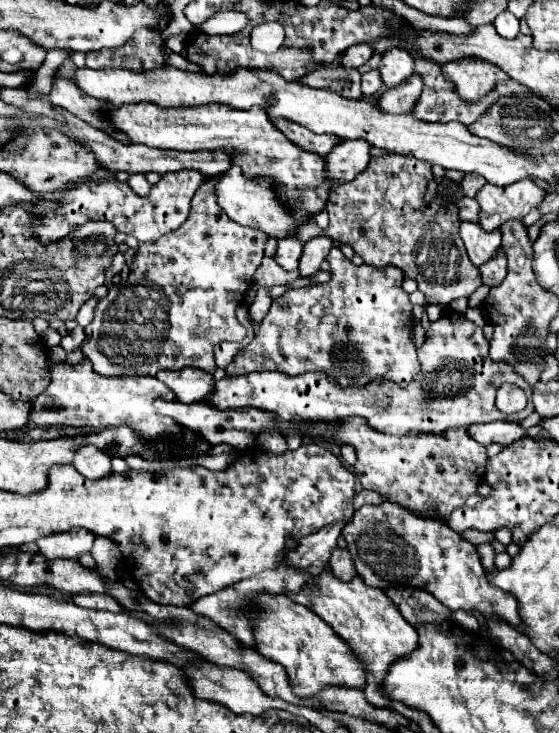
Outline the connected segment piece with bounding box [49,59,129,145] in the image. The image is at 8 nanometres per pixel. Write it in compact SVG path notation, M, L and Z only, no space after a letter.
M67 59L59 67L59 71L55 75L55 81L53 81L53 89L49 93L49 101L55 103L55 105L59 105L59 107L63 107L63 109L67 109L67 111L71 111L71 113L75 113L79 119L91 123L97 129L103 129L105 133L113 135L115 139L119 139L121 143L127 145L129 143L127 137L121 135L121 133L117 133L117 131L113 131L109 127L109 123L101 117L103 109L101 109L99 99L93 99L91 95L85 95L85 91L81 91L77 87L77 83L69 83L69 75L73 75L73 67L75 65L73 65L71 59Z

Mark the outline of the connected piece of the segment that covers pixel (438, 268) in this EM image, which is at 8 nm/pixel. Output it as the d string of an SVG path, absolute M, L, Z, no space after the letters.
M413 155L373 157L369 167L361 175L357 175L353 183L335 183L331 187L331 195L327 201L329 227L321 229L321 235L351 245L353 251L361 255L367 265L399 267L405 277L417 281L419 291L425 295L425 303L447 305L457 297L469 297L481 285L481 275L479 269L471 265L461 243L461 235L457 231L461 219L457 219L457 211L453 211L453 207L445 207L439 197L435 197L429 205L423 201L431 179L431 165L421 159L413 159Z

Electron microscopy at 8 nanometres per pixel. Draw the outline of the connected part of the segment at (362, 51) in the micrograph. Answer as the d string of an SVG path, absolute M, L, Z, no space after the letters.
M359 43L359 45L349 47L349 49L343 53L341 63L343 63L347 69L355 69L355 67L365 65L371 55L373 55L373 47L371 47L369 43Z

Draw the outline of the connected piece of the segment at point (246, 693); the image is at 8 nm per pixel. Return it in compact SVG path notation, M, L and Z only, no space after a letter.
M201 663L201 665L189 665L185 667L185 673L189 675L189 681L193 685L193 691L199 699L209 699L215 703L221 703L225 707L229 707L233 713L243 715L261 715L269 709L285 709L285 701L279 699L269 699L269 695L265 695L257 683L253 683L253 679L249 679L249 675L245 675L245 671L237 671L237 669L229 669L229 667L217 667L213 663Z

